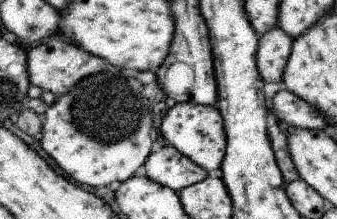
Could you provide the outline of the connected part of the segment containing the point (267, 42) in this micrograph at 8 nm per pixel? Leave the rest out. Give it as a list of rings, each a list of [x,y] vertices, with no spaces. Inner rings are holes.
[[[279,26],[259,36],[255,60],[264,82],[282,80],[293,39]]]

